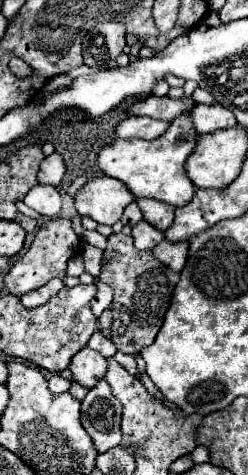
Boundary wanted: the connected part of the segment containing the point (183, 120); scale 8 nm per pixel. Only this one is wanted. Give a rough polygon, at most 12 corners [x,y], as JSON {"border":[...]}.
{"border":[[189,113],[153,141],[113,139],[97,165],[135,199],[183,207]]}

